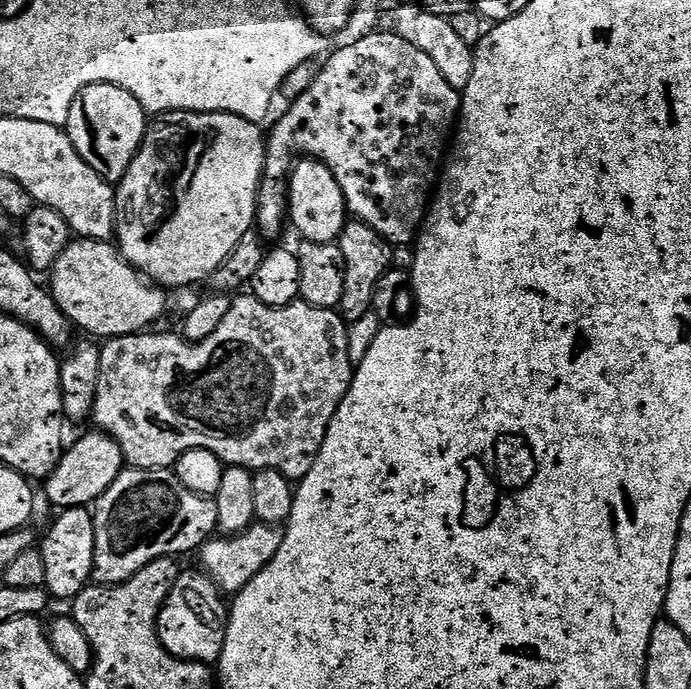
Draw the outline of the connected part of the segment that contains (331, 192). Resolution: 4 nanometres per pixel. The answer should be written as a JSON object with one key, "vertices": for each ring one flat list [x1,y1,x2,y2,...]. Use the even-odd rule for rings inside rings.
{"vertices":[[300,158,295,161,294,167,288,180,288,215,290,224,301,232,301,237,310,242,319,244,334,244,344,233,344,226,350,219,350,204,344,199,344,192,338,186,334,174,320,160]]}

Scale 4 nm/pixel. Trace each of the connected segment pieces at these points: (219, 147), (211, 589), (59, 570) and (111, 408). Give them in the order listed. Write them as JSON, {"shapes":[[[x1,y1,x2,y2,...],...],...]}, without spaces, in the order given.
{"shapes":[[[232,110,163,113,157,124,149,123,140,153,115,185,115,239,120,255,165,289,205,283,236,249,242,234,253,231,260,181,264,179,266,136,261,125,253,124,247,115,236,114]],[[181,571,178,582,170,590,160,611,156,629,162,646,180,660,193,660,199,664,215,665,224,649,224,639,228,629,229,605,220,587,203,571]],[[66,508,42,536,38,547,46,562,44,588,53,601,71,602,83,588,89,587,94,570,94,526,96,517,88,508]],[[240,294,233,299,230,314,222,318,218,330,197,344,191,344,183,335,171,336,168,332,148,330,135,336,117,336,109,339,100,349,102,354,102,374,98,382,98,394,94,402,92,420,101,432,107,432,118,442,125,461,134,468,166,468,171,469,184,452,190,450,210,450,223,460,225,465,234,468,247,468,255,474,263,468,278,470,287,480,303,482,306,474,314,466,318,454,322,450,322,442,326,442,326,434,340,409,340,403,352,388,354,365,350,358,350,342,348,341,349,325,339,311,330,308,315,308,303,302,287,304,271,308,266,302,258,302,251,294]]]}

